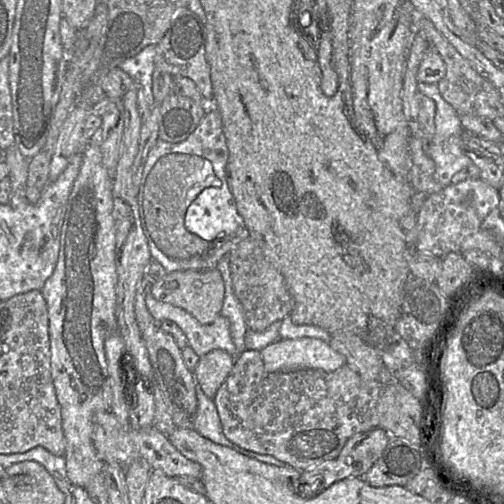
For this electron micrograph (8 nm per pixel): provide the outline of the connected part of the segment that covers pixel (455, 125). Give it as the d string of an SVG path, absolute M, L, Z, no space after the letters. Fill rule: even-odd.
M418 82L419 91L432 99L436 105L435 133L432 138L434 153L450 153L448 155L461 156L465 154L460 115L447 103L438 88L438 84Z

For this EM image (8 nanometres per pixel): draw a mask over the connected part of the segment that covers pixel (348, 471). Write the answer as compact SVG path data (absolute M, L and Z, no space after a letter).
M377 427L372 430L353 435L344 445L337 457L306 469L302 472L300 482L314 488L316 494L321 493L337 481L348 477L360 478L364 476L373 464L382 455L391 439L390 434L383 428Z

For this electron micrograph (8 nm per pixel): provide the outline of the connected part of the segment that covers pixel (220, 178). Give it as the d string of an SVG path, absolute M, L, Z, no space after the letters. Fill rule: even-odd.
M215 107L208 108L197 128L186 140L181 143L172 144L158 138L155 145L149 151L144 164L137 196L138 210L142 230L147 240L151 255L151 260L158 262L165 269L166 273L186 270L205 271L215 269L219 260L223 256L227 256L227 254L247 235L244 220L237 211L236 202L226 181L227 160L228 147L223 132L222 119L219 111Z

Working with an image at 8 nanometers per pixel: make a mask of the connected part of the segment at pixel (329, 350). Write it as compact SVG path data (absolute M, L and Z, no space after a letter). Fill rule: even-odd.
M317 338L282 339L260 351L267 372L303 369L335 371L346 364L346 358L329 343Z

